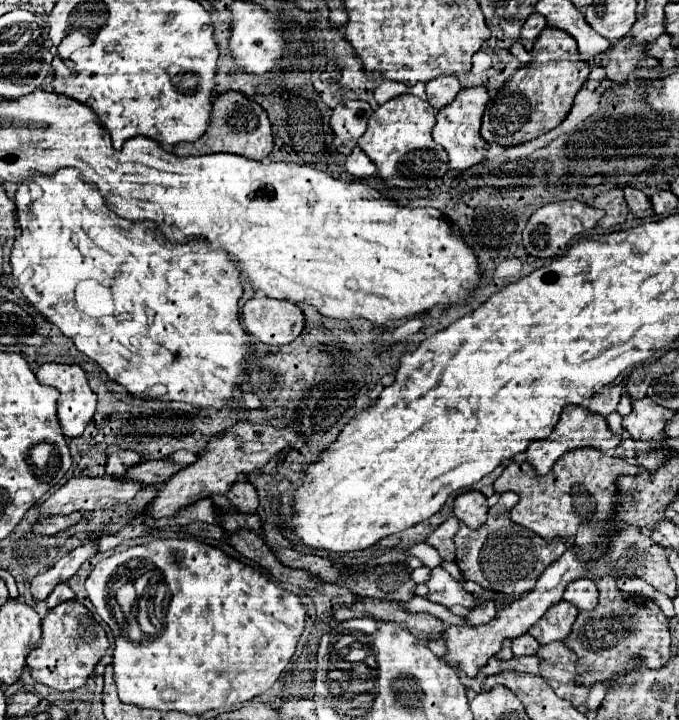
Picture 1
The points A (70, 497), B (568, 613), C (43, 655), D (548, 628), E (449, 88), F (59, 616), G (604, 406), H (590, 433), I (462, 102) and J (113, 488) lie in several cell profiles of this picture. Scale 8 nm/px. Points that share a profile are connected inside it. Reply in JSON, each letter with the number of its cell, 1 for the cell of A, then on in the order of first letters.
{"A":1,"B":2,"C":3,"D":2,"E":4,"F":3,"G":5,"H":6,"I":7,"J":1}

